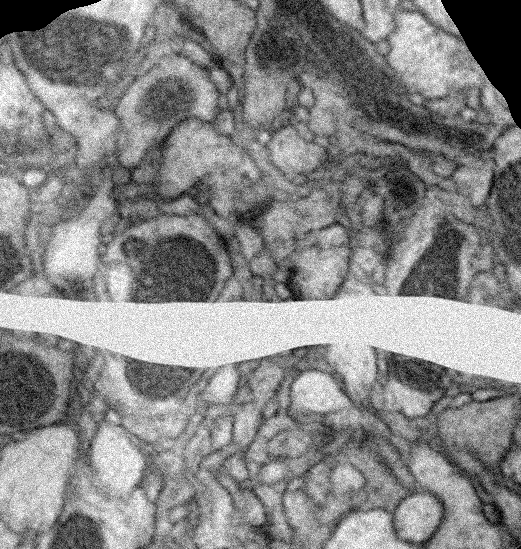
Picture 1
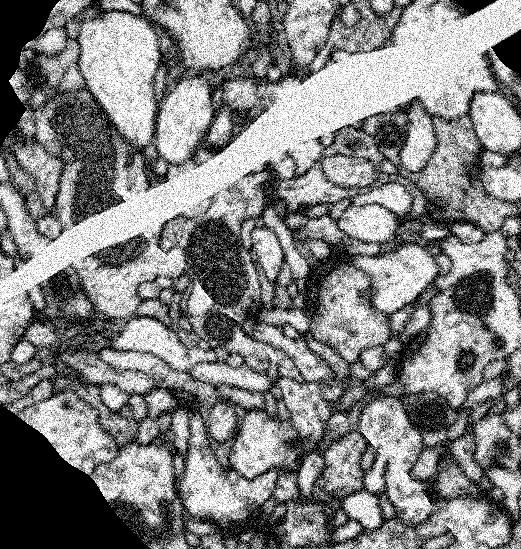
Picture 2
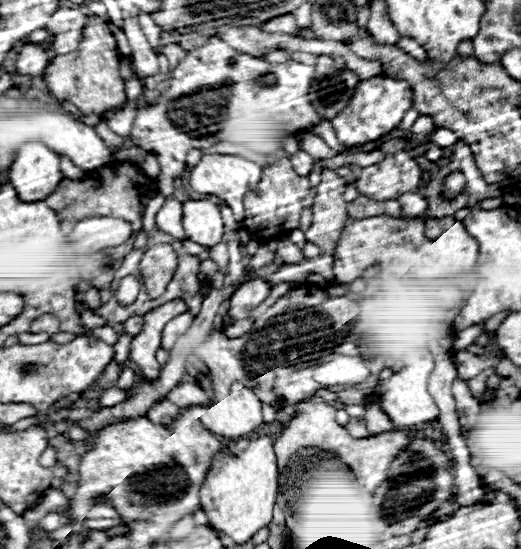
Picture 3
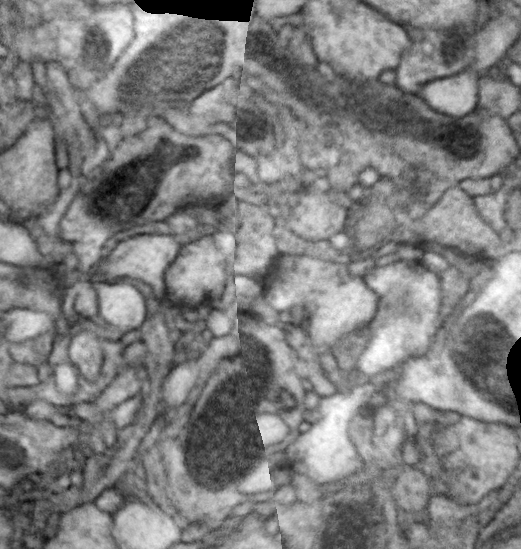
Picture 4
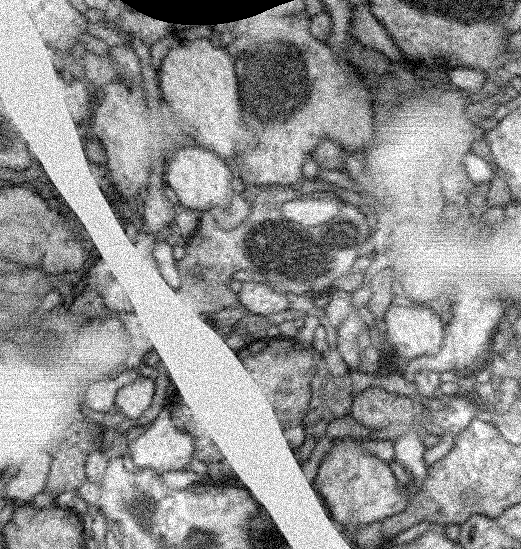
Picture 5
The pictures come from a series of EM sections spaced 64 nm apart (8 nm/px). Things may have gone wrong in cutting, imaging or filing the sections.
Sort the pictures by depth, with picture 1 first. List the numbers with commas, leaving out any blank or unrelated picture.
1, 4, 3, 2, 5

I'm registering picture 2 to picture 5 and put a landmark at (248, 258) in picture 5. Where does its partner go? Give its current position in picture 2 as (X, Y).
(230, 230)

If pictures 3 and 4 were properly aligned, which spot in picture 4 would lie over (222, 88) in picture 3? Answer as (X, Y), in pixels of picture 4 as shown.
(153, 164)

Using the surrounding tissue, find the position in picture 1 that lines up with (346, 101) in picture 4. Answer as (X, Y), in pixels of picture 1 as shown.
(379, 92)

